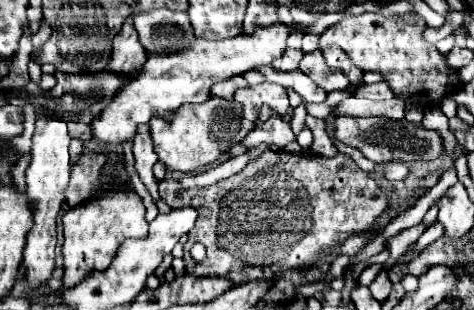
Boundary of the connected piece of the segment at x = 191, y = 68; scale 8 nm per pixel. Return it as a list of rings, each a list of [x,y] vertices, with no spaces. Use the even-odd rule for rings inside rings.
[[[275,22],[263,28],[257,28],[253,34],[243,34],[231,40],[195,40],[189,48],[183,48],[175,54],[157,54],[149,56],[145,62],[145,70],[135,74],[109,102],[109,106],[101,112],[101,118],[93,120],[91,130],[103,142],[123,144],[135,136],[139,124],[149,122],[153,116],[165,116],[181,108],[187,102],[205,102],[211,98],[211,86],[215,82],[243,76],[249,70],[257,70],[261,66],[271,64],[275,58],[285,54],[285,40],[291,30],[305,32],[299,22],[283,24]]]

